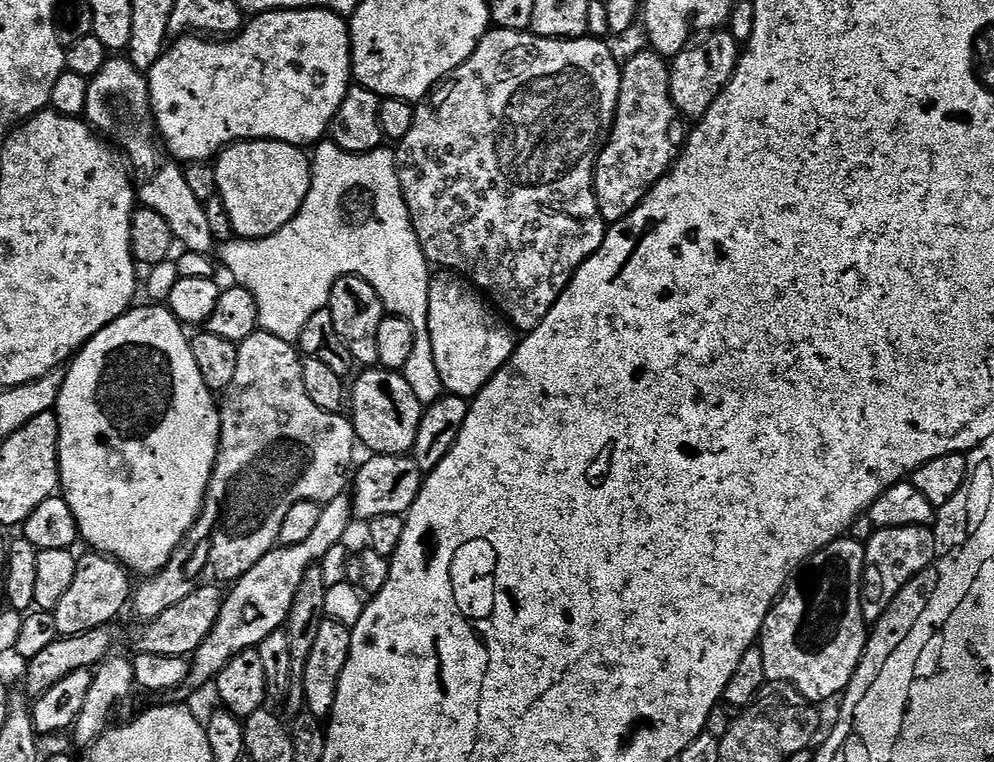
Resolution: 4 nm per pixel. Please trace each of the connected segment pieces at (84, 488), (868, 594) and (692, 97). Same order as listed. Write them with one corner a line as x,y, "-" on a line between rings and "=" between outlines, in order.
133,306
119,316
114,323
106,326
89,344
84,345
67,365
62,390
58,394
55,414
60,427
60,486
64,500
76,519
76,531
81,541
89,544
91,551
103,554
123,564
129,573
140,578
153,576
170,562
174,550
186,538
186,534
196,524
200,511
204,509
204,495
208,493
208,483
216,465
216,455
220,452
220,409
217,397
202,378
198,362
194,362
192,341
185,325
177,320
167,306
=
898,526
877,528
864,544
864,573
860,583
860,601
865,621
883,618
888,607
898,598
901,590
922,570
931,566
938,555
936,534
928,526
=
716,30
705,35
701,44
693,43
683,48
677,56
671,57
668,73
670,74
670,94
672,105
681,117
689,116
692,122
698,122
714,106
736,73
742,55
741,41
735,40
731,31

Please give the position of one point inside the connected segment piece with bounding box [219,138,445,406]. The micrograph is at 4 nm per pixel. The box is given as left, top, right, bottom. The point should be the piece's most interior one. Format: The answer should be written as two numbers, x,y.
355,222

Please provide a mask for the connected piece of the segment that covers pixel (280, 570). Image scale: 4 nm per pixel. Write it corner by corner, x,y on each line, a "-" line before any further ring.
345,494
334,498
320,509
318,527
311,532
306,542
298,546
277,546
262,557
242,578
238,578
227,589
222,610
216,615
212,628
208,631
198,650
190,657
187,687
200,688
203,684
211,685
220,671
238,654
247,648
259,649
260,643
274,630
284,628
288,622
290,606
294,606
294,594
298,594
298,585
306,578
306,570
317,567
320,560
330,550
330,546
340,544
348,527
354,524
351,495

